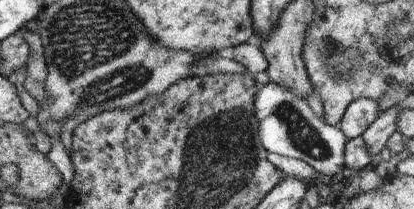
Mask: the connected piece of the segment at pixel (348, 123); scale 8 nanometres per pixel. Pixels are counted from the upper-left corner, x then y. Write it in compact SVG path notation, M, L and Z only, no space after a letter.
M368 98L356 99L346 108L339 128L344 132L347 140L361 136L375 119L378 119L380 105Z

